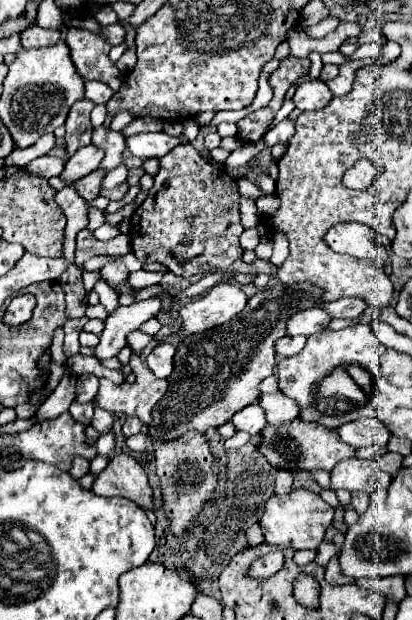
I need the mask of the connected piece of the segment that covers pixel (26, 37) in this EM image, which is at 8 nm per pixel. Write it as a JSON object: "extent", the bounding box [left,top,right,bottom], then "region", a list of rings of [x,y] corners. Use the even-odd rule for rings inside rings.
{"extent":[20,26,60,48],"region":[[[32,26],[32,28],[26,28],[20,36],[22,36],[22,48],[44,48],[44,46],[56,44],[56,40],[60,38],[60,32]]]}

